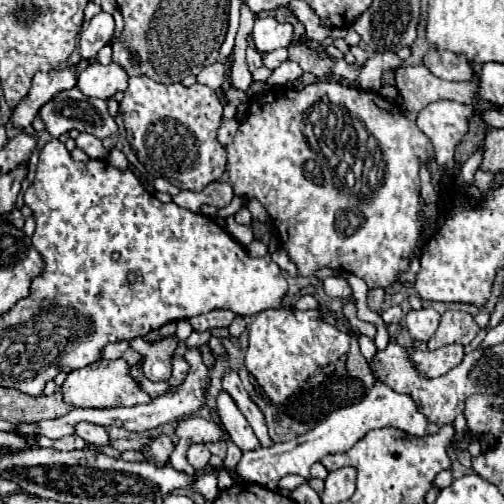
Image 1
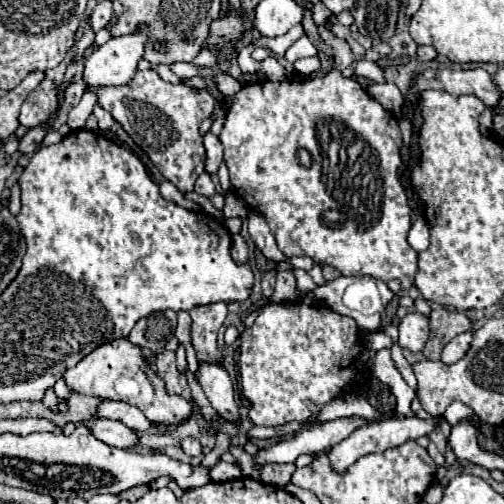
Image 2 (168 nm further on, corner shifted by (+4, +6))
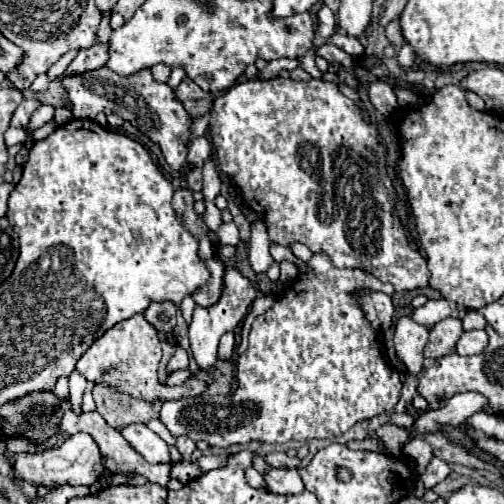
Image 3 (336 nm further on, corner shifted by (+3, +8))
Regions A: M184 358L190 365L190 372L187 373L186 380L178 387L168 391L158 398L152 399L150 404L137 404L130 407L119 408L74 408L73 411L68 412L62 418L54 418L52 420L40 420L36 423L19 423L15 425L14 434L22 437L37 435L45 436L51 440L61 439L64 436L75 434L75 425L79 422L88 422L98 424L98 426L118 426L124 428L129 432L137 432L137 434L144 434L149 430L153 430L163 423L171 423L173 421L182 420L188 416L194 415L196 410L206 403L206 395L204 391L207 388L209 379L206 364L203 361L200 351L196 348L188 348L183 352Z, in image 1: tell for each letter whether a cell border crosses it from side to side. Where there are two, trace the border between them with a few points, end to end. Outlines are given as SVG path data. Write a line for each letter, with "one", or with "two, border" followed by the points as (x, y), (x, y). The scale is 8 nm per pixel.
A: one

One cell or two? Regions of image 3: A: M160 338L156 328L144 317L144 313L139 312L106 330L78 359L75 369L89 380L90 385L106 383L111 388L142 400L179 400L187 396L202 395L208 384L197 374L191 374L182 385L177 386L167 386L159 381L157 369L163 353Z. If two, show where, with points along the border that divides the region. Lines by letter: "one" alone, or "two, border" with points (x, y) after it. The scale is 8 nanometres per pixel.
A: one

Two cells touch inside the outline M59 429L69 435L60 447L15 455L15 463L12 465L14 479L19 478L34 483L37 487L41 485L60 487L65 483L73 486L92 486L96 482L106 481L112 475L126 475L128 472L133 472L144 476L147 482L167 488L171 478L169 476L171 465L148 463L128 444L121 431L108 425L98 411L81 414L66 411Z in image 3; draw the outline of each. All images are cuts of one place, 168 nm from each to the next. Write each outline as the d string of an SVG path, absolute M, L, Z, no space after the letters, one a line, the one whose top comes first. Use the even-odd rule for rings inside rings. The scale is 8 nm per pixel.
M66 411L63 414L63 419L61 421L59 429L61 431L67 432L68 435L79 434L79 432L90 434L94 442L98 445L100 456L102 457L102 464L104 468L108 470L113 475L126 475L128 472L133 472L135 474L140 474L146 478L147 482L156 483L162 488L167 488L168 481L170 481L170 470L171 465L168 464L150 464L147 462L141 454L136 452L126 438L122 436L121 431L112 428L108 425L108 422L102 418L98 411L81 414L75 414L74 411Z
M79 432L69 435L60 447L49 448L46 451L35 453L20 453L15 455L15 463L12 465L14 479L21 479L36 484L36 486L62 486L65 483L77 486L92 486L99 481L106 481L113 474L108 472L102 464L102 457L98 445L90 434Z

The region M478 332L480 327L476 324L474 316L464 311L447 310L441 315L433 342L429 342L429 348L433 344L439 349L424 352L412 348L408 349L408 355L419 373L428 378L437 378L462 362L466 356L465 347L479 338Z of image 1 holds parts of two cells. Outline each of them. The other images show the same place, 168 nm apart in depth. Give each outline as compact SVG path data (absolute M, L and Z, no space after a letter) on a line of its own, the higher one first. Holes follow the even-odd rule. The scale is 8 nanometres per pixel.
M447 310L441 315L439 327L433 335L433 342L429 342L429 348L431 344L441 348L454 343L461 343L466 347L479 338L478 332L480 327L476 324L474 316L464 311Z
M454 343L442 346L433 352L408 349L408 355L412 358L412 363L415 364L419 373L428 378L437 378L458 366L466 356L466 352L461 343Z

